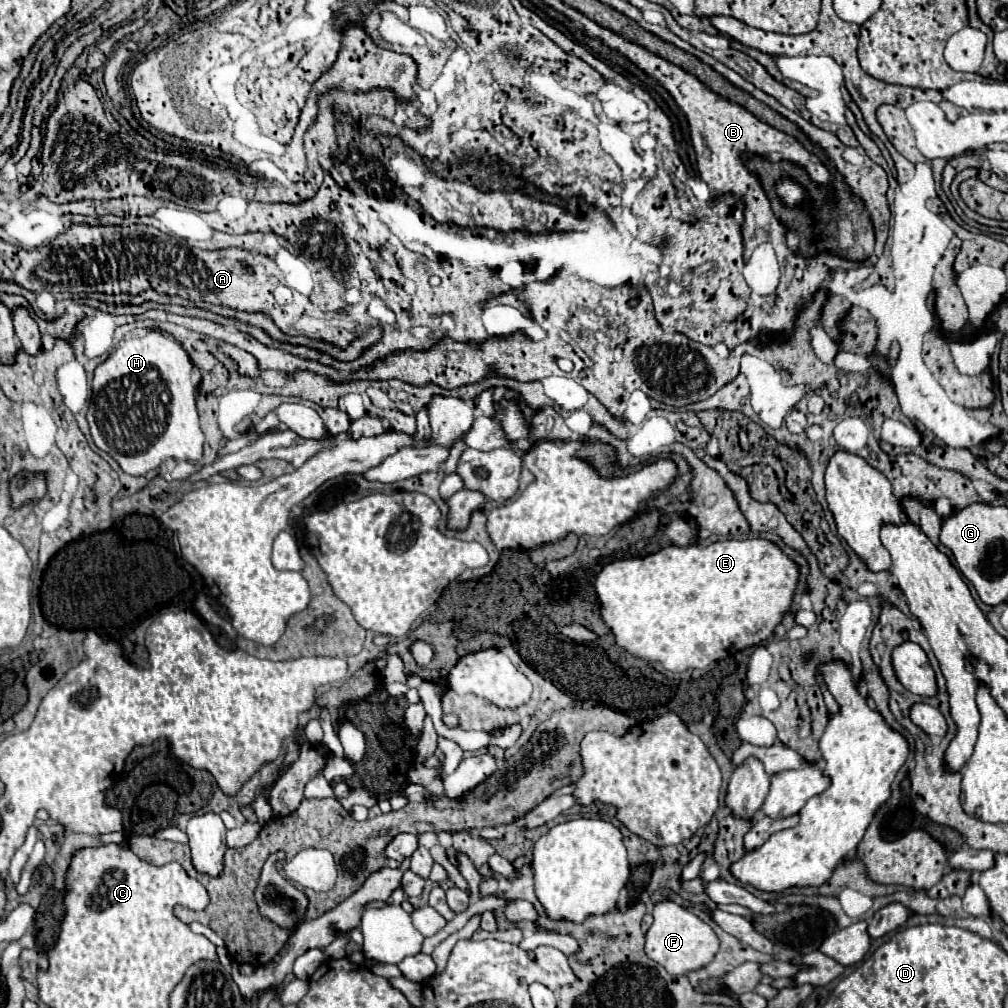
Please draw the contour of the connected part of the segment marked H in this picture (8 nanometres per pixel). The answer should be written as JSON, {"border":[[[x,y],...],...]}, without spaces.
{"border":[[[161,331],[119,343],[93,377],[87,423],[93,443],[109,453],[129,475],[145,475],[169,459],[199,461],[203,431],[195,407],[193,363],[185,349]]]}

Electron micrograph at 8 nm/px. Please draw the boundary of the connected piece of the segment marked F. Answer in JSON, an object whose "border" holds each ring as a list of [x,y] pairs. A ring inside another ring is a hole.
{"border":[[[673,901],[657,903],[653,909],[653,919],[653,925],[645,933],[645,953],[649,959],[663,965],[669,975],[679,977],[707,967],[719,951],[719,939],[713,933],[713,929],[707,923],[703,923],[697,915],[693,915],[689,909]]]}

